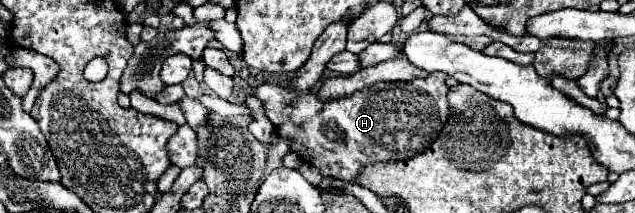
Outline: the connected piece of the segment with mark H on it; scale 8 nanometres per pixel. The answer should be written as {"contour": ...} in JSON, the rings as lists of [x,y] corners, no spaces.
{"contour":[[[432,72],[432,76],[412,82],[370,84],[352,96],[344,96],[344,100],[328,100],[328,104],[320,104],[314,90],[296,96],[296,90],[276,84],[238,90],[234,103],[211,95],[202,95],[198,101],[222,116],[252,116],[252,110],[244,102],[248,96],[256,96],[264,104],[264,114],[274,124],[276,134],[292,140],[292,152],[316,166],[322,176],[348,182],[354,180],[368,162],[408,160],[434,142],[448,120],[448,86],[444,78],[446,74]]]}

